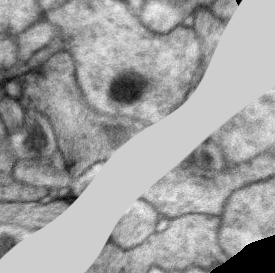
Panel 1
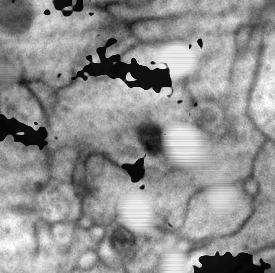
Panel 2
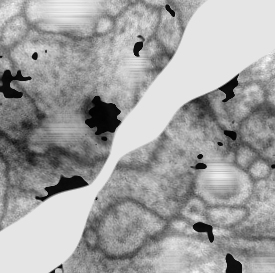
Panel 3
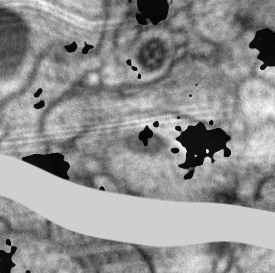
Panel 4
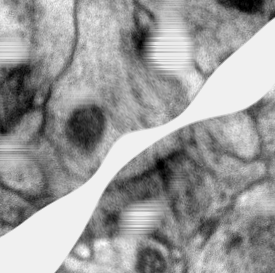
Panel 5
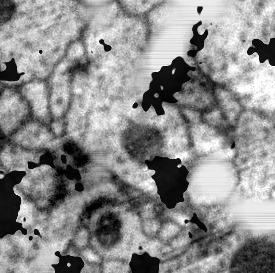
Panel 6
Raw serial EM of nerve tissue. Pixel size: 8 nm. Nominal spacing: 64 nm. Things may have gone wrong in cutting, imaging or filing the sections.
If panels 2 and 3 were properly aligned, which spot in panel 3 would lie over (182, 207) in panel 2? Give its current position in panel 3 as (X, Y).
(149, 197)

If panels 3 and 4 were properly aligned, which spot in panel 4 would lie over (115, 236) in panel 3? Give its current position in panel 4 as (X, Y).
(64, 125)

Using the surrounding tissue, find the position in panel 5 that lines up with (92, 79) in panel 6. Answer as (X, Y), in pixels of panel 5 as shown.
(131, 56)

